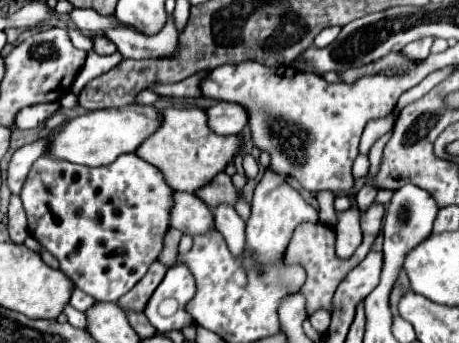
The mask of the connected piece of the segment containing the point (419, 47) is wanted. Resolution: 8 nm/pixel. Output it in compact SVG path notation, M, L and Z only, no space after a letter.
M426 36L426 38L420 38L420 40L416 40L416 42L410 42L404 50L406 50L406 54L408 54L410 60L420 62L420 60L424 60L424 58L430 54L432 42L434 42L434 38L432 38L432 36Z

